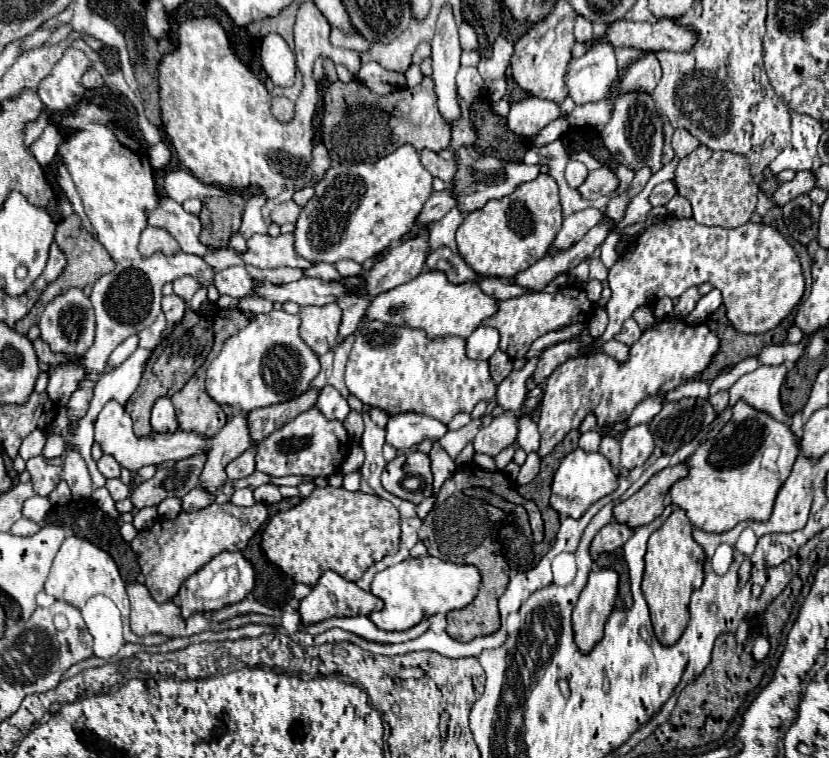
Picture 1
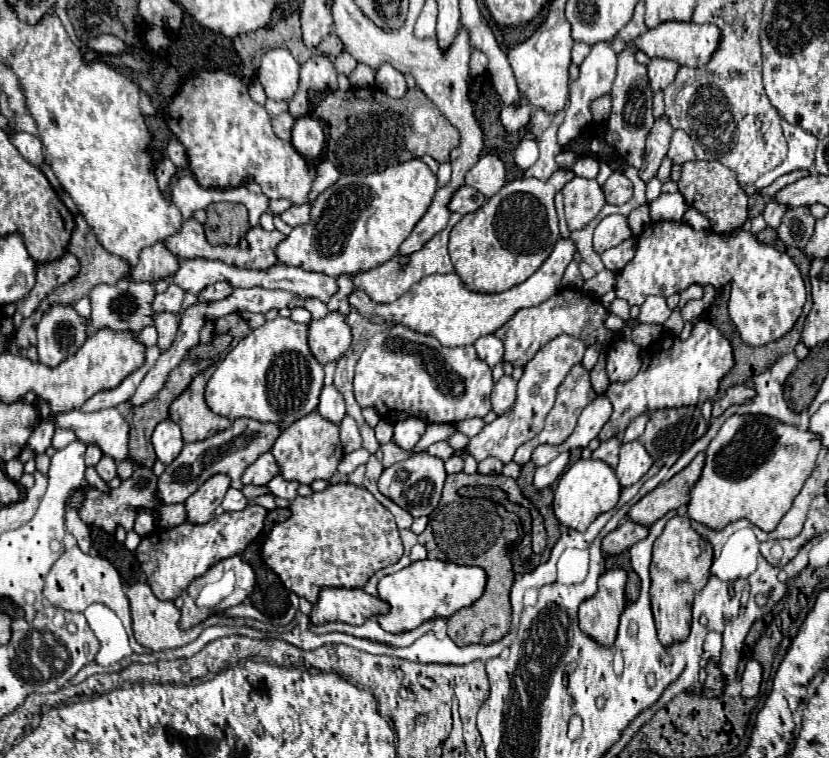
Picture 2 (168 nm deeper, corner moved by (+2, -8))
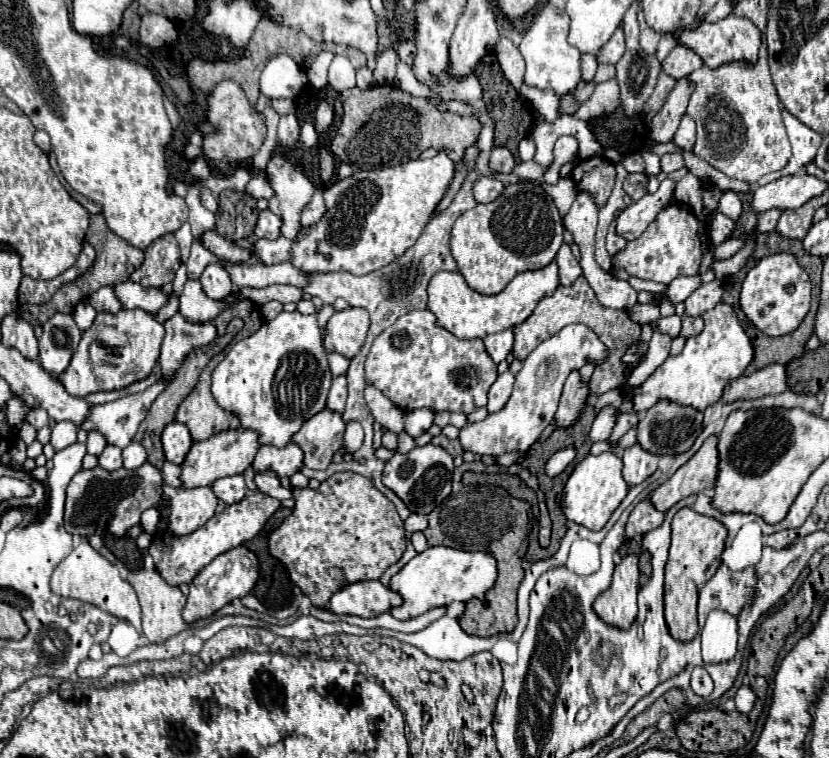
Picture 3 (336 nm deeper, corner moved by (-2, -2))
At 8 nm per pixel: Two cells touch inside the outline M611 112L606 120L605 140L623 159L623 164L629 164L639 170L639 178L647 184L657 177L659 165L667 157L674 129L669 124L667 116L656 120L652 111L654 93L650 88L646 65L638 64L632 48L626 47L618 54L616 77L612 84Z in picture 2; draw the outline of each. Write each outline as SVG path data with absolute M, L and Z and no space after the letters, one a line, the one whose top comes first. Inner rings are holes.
M626 47L618 54L617 72L610 98L612 108L606 120L605 140L622 157L623 164L639 170L645 157L647 137L656 119L652 111L654 93L650 88L646 65L638 64L632 48Z
M667 116L655 120L651 133L647 137L645 157L638 172L639 178L645 184L657 177L659 165L667 157L673 131Z

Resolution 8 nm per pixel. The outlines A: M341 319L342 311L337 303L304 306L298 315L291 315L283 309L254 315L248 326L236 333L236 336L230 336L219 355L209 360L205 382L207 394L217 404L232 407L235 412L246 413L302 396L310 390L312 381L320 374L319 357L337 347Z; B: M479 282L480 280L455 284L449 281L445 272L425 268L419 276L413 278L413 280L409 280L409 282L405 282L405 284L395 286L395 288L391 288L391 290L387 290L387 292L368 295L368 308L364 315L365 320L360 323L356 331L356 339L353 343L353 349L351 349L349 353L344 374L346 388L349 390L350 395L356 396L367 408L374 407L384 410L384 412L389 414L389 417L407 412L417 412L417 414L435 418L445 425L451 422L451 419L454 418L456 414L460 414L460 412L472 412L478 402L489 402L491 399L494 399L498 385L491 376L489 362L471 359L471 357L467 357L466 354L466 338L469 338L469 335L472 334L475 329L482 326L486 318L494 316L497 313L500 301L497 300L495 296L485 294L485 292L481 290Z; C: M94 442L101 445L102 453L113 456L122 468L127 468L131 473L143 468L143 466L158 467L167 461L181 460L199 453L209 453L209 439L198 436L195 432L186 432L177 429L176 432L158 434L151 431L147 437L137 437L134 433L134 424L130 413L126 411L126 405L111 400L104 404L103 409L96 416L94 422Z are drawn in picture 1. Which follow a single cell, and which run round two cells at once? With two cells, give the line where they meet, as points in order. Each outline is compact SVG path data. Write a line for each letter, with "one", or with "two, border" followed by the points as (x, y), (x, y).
A: two, border (298, 314), (300, 338), (318, 357)
B: two, border (365, 320), (378, 320), (394, 325), (418, 327), (432, 338), (456, 335), (465, 339)
C: one

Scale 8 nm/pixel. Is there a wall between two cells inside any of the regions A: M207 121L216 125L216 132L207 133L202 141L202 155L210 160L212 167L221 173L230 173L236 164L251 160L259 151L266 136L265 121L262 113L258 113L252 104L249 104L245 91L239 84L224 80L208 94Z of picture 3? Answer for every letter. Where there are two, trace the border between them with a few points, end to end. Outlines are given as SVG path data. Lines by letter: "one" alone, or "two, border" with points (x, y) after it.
A: one

